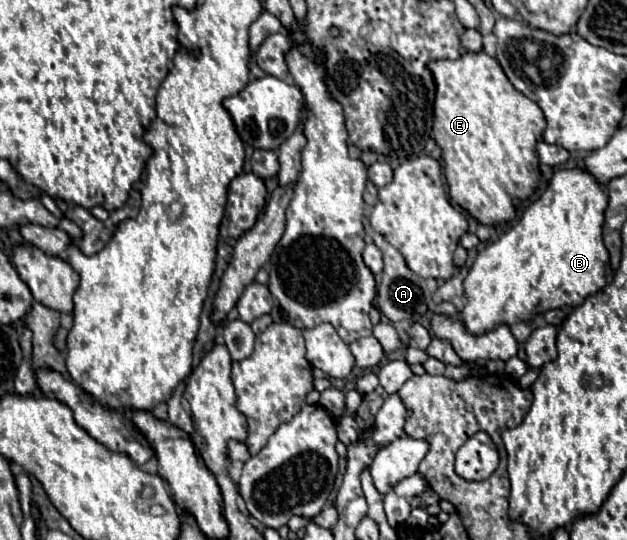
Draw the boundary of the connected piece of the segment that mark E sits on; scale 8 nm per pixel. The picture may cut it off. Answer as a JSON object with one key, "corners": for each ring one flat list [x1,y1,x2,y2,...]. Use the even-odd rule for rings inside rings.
{"corners":[[467,52,459,60,437,60,431,62,429,68,433,70,437,84,431,136,443,150,451,200,467,210,479,224,495,226,513,220,517,214,517,202,527,200,541,180,539,158,535,152,537,140,545,130,545,116,541,108,537,108,537,104,533,104,527,96,521,96,521,92,505,80,505,72,501,72,497,60,485,52]]}

